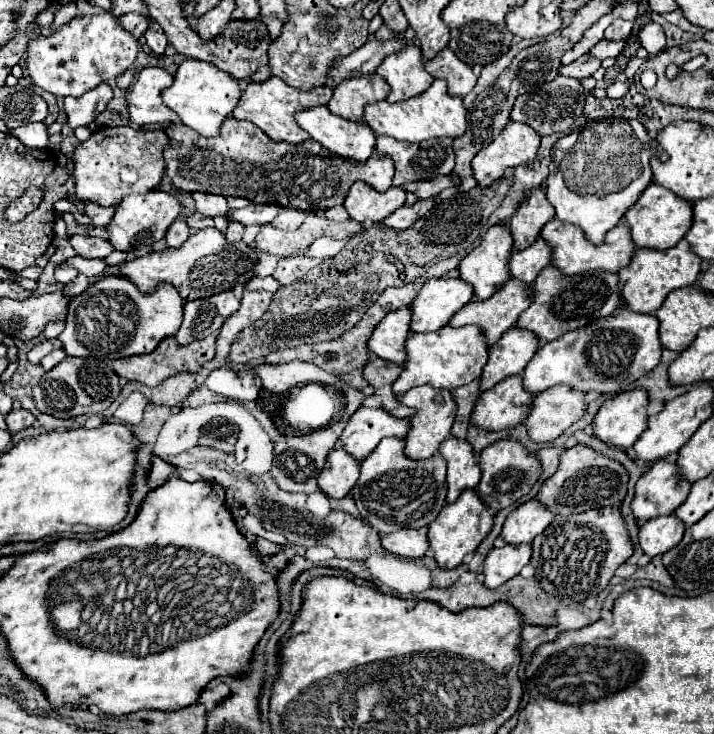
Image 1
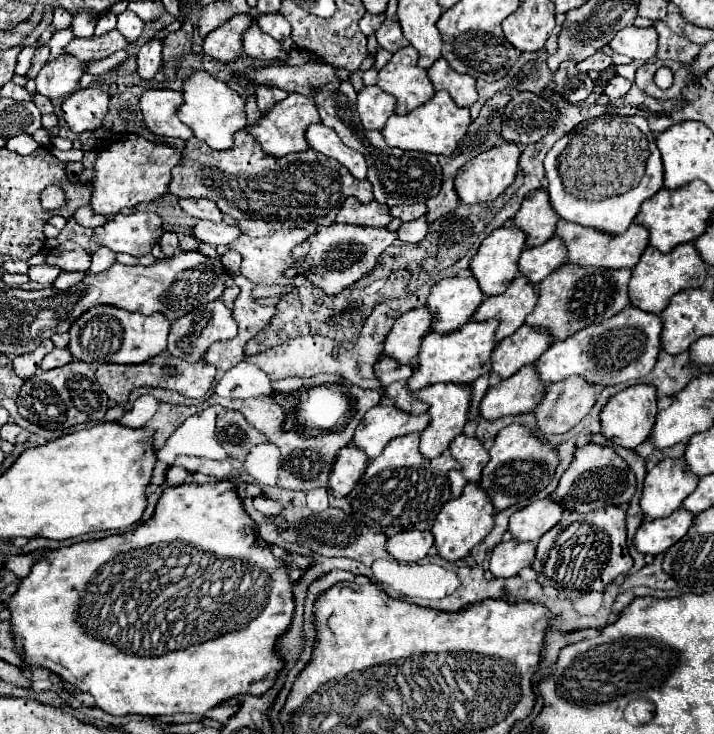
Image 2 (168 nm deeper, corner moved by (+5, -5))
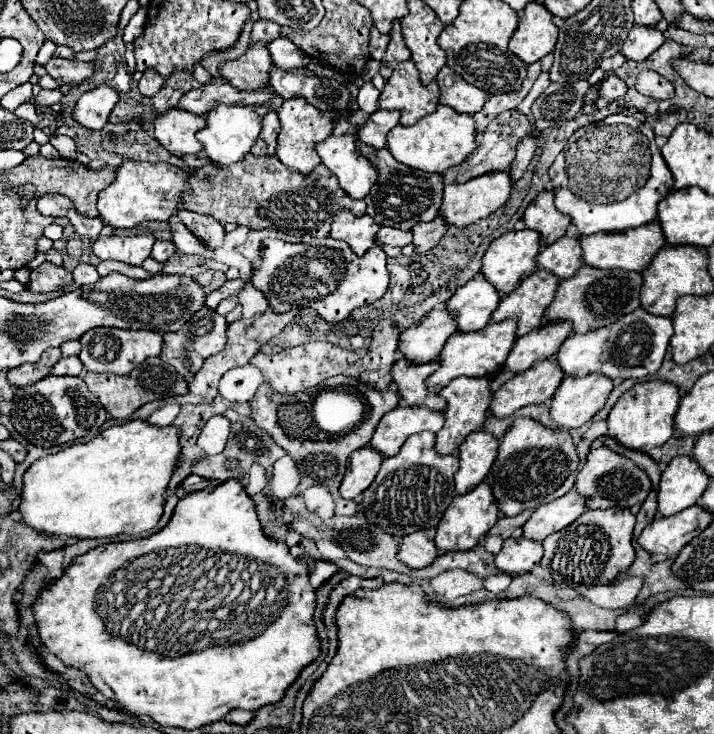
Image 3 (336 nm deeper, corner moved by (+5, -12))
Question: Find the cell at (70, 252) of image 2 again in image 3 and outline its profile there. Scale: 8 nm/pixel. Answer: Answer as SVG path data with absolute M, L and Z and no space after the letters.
M43 262L39 268L31 270L31 280L25 286L29 292L53 292L53 288L65 288L73 284L73 274L63 266L53 266Z

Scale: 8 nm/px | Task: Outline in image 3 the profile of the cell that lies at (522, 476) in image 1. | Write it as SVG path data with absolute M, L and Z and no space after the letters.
M515 418L509 432L503 436L497 460L485 482L493 488L499 510L505 516L517 516L523 510L537 508L545 496L553 494L569 474L579 466L579 456L573 438L567 430L551 430L533 418Z

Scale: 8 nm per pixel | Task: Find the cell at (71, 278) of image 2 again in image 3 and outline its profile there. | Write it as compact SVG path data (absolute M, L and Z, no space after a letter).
M79 264L79 266L73 270L73 276L75 276L75 284L77 284L77 286L93 284L95 280L101 278L91 264Z

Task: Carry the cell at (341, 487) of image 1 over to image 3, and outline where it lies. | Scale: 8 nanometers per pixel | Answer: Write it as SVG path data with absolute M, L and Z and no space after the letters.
M371 446L355 450L349 456L349 468L347 468L347 474L339 488L341 496L351 500L351 498L357 498L363 490L367 490L369 484L375 480L383 460L385 458L381 456L381 452L373 450Z

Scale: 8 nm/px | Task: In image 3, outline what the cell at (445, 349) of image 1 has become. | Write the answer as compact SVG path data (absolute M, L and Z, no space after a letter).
M507 318L503 322L491 322L481 332L453 334L447 340L445 348L441 350L441 356L439 356L441 368L429 376L427 386L431 390L441 390L453 378L459 378L459 376L487 376L487 378L493 376L493 372L505 364L505 358L511 352L515 340L517 340L517 320L515 318Z

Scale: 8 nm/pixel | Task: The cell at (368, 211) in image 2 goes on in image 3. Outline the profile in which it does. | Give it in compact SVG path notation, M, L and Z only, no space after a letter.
M339 210L333 216L329 236L347 242L357 256L363 256L373 246L373 236L379 232L379 228L381 226L367 214L357 218L349 210Z

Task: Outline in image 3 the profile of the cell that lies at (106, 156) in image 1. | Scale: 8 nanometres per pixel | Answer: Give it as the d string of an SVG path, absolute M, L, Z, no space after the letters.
M125 162L117 168L115 182L101 192L97 208L99 216L111 228L133 228L147 220L167 222L183 206L181 196L189 190L191 186L187 184L187 172L177 166L165 162Z

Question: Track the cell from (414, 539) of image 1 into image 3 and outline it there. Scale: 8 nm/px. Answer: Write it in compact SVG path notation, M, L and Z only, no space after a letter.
M433 528L407 534L401 540L401 548L399 548L399 558L403 560L403 564L407 564L409 568L429 566L437 556L437 548L435 548L433 538L435 538Z

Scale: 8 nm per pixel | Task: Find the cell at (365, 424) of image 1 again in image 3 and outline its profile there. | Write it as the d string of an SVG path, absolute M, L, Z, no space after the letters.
M397 406L381 418L369 446L379 450L383 456L393 456L411 434L419 434L423 430L439 432L443 424L443 412L433 412L425 406Z

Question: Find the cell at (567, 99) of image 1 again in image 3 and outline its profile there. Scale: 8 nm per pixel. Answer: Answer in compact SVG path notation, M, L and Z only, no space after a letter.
M507 110L503 112L501 116L497 116L487 128L485 132L477 132L477 142L479 142L479 148L459 166L455 168L449 168L447 172L443 172L443 184L463 184L471 178L477 178L477 176L483 176L483 174L489 174L489 172L503 172L509 168L509 164L513 162L513 156L515 156L515 144L517 140L525 138L527 134L531 134L531 122L525 114L517 112L517 110Z

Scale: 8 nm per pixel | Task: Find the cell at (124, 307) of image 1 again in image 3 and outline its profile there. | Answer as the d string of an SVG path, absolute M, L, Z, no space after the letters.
M97 328L89 330L81 336L81 362L89 372L109 372L109 374L129 374L137 364L141 364L149 356L159 356L163 338L157 332L149 330L113 330L113 328Z

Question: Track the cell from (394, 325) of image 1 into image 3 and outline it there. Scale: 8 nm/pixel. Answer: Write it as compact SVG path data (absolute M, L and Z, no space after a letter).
M431 310L417 326L401 334L399 356L417 364L433 362L439 358L445 340L457 332L455 318L445 310Z

